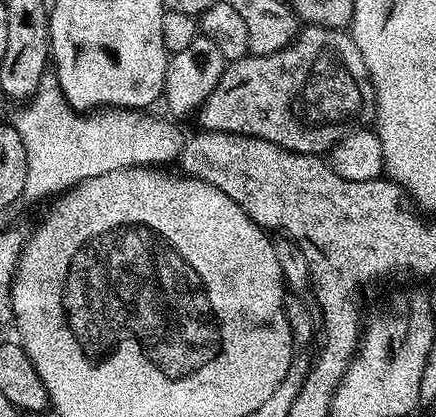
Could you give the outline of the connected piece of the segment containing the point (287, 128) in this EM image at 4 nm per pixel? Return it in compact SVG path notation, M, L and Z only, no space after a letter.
M307 25L298 30L296 39L288 47L283 48L282 51L276 51L270 55L250 53L244 59L232 60L226 66L223 77L219 77L219 85L215 85L211 97L207 97L207 101L199 108L199 116L201 115L200 126L207 131L226 131L228 135L246 135L247 137L269 141L283 149L293 151L296 155L316 155L321 157L326 153L332 152L337 143L344 141L354 131L364 128L366 126L365 119L372 120L374 118L375 111L370 106L374 99L373 82L369 76L369 70L363 61L363 53L359 53L359 49L355 45L352 34L348 30L336 27Z

